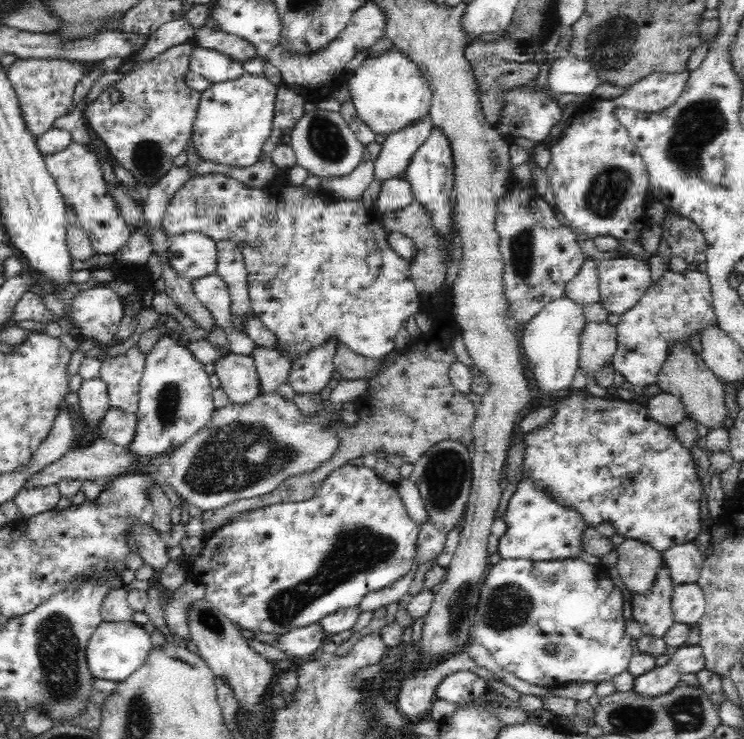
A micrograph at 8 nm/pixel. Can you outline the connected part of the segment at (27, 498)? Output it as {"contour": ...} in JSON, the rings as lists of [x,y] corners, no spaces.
{"contour":[[[50,485],[45,487],[31,487],[28,491],[20,491],[13,499],[18,505],[20,513],[26,518],[35,517],[36,514],[45,513],[54,509],[60,500],[61,494],[58,485]]]}

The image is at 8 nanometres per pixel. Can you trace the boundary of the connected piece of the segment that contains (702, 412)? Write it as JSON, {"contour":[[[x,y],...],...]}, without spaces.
{"contour":[[[677,340],[670,347],[668,358],[665,359],[660,374],[657,375],[656,384],[662,388],[664,393],[670,393],[680,399],[688,418],[706,426],[709,431],[722,427],[726,429],[725,420],[728,417],[724,402],[723,381],[708,369],[703,358],[695,354],[690,346],[683,346],[682,340]]]}

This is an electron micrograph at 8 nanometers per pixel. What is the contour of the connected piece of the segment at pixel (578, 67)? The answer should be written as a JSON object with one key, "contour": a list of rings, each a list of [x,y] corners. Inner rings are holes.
{"contour":[[[569,53],[556,58],[549,67],[548,86],[554,94],[589,95],[593,97],[595,88],[601,83],[597,72],[588,62]]]}

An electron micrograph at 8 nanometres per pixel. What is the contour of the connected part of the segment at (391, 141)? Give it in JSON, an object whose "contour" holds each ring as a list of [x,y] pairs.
{"contour":[[[421,118],[416,124],[389,134],[381,144],[374,163],[374,178],[361,196],[366,204],[376,204],[382,183],[404,173],[417,148],[428,138],[431,118]]]}

